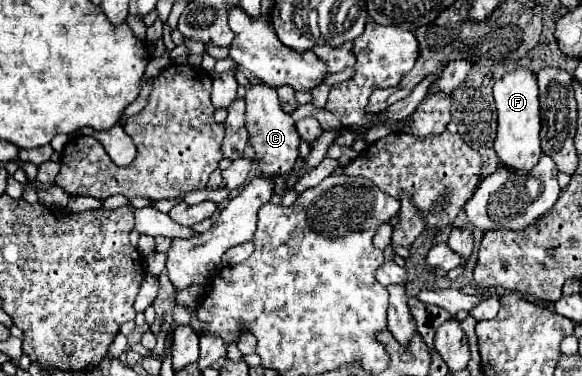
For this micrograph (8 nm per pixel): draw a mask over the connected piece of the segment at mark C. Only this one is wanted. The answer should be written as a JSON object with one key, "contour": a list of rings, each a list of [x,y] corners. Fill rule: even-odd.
{"contour":[[[249,84],[245,94],[245,128],[249,132],[249,144],[255,152],[257,166],[263,174],[275,176],[275,174],[287,174],[295,160],[299,158],[299,142],[301,136],[297,136],[295,122],[289,114],[283,112],[277,90],[269,88],[269,84]]]}

